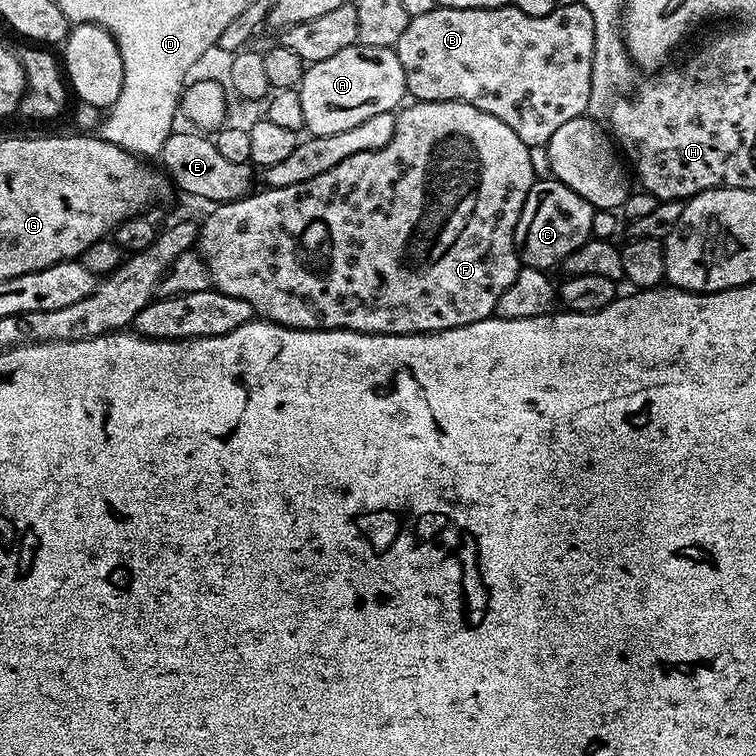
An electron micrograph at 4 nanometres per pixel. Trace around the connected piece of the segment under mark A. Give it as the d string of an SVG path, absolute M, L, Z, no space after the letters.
M357 42L331 58L307 65L298 91L306 114L304 128L311 135L342 134L342 130L359 126L374 114L396 112L406 100L406 78L393 49Z

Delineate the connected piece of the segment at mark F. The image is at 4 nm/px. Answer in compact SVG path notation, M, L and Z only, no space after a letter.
M421 100L412 102L396 112L394 138L390 138L390 142L386 142L386 146L382 146L382 150L366 150L362 154L350 154L350 158L338 162L338 166L334 166L334 170L326 170L326 174L318 174L318 178L310 178L310 182L298 182L294 186L282 186L281 188L265 187L264 192L253 191L251 194L242 197L241 200L217 203L213 207L216 209L205 218L204 224L202 220L202 225L199 227L198 251L210 266L215 291L230 294L234 298L242 298L246 302L250 302L252 311L257 317L271 320L273 324L280 324L284 328L305 328L306 330L345 328L351 332L361 332L362 334L410 334L411 332L441 332L458 326L470 326L470 322L482 322L495 313L498 298L502 298L506 288L514 282L517 274L520 273L522 265L518 251L516 227L520 221L522 206L526 202L526 194L530 194L530 186L535 184L538 179L536 168L532 165L532 156L528 152L531 152L529 145L524 144L522 138L518 138L518 134L514 134L514 130L510 130L510 126L506 126L506 122L494 118L494 114L486 114L482 110L478 110L464 100Z

